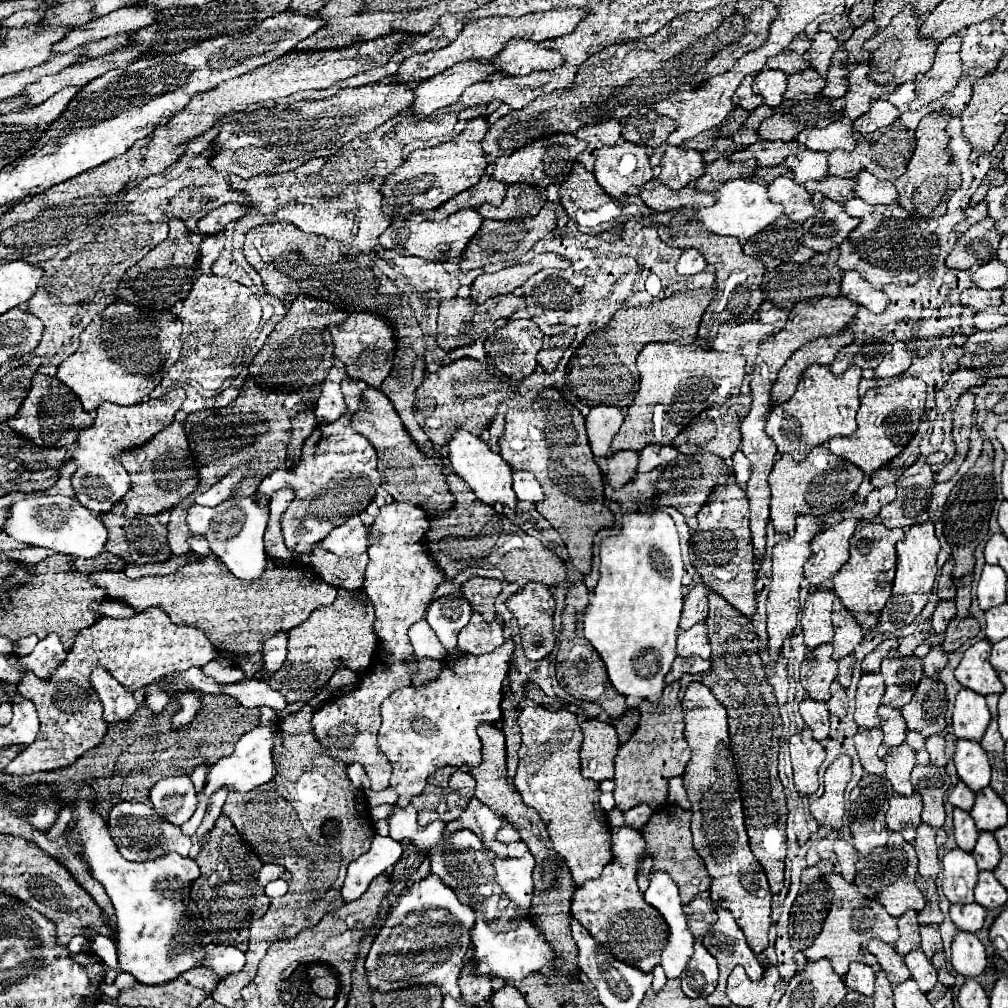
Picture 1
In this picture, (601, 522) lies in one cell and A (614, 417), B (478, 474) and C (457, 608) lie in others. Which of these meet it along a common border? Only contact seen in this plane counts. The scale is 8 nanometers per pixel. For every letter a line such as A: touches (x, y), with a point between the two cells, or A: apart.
A: touches (588, 439)
B: touches (505, 459)
C: apart

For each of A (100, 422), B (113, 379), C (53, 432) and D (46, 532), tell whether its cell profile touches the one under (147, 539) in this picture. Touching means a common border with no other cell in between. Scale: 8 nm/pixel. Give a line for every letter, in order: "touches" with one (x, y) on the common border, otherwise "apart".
A: touches (112, 508)
B: apart
C: apart
D: touches (107, 530)

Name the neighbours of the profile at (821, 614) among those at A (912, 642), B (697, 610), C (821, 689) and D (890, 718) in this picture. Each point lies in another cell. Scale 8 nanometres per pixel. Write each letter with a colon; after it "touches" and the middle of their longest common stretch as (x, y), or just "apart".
A: apart
B: apart
C: touches (819, 645)
D: apart

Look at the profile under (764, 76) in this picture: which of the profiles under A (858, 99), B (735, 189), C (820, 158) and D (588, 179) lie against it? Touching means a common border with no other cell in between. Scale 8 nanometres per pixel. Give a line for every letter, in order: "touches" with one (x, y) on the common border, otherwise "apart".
A: apart
B: apart
C: apart
D: apart

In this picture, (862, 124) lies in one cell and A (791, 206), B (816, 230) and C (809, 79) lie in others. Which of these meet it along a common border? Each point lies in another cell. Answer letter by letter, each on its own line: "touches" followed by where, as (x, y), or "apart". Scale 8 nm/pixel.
A: apart
B: apart
C: apart

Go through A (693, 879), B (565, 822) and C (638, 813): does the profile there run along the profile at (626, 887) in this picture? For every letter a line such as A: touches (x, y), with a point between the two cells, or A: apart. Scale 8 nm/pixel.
A: touches (644, 846)
B: touches (606, 864)
C: touches (634, 828)

